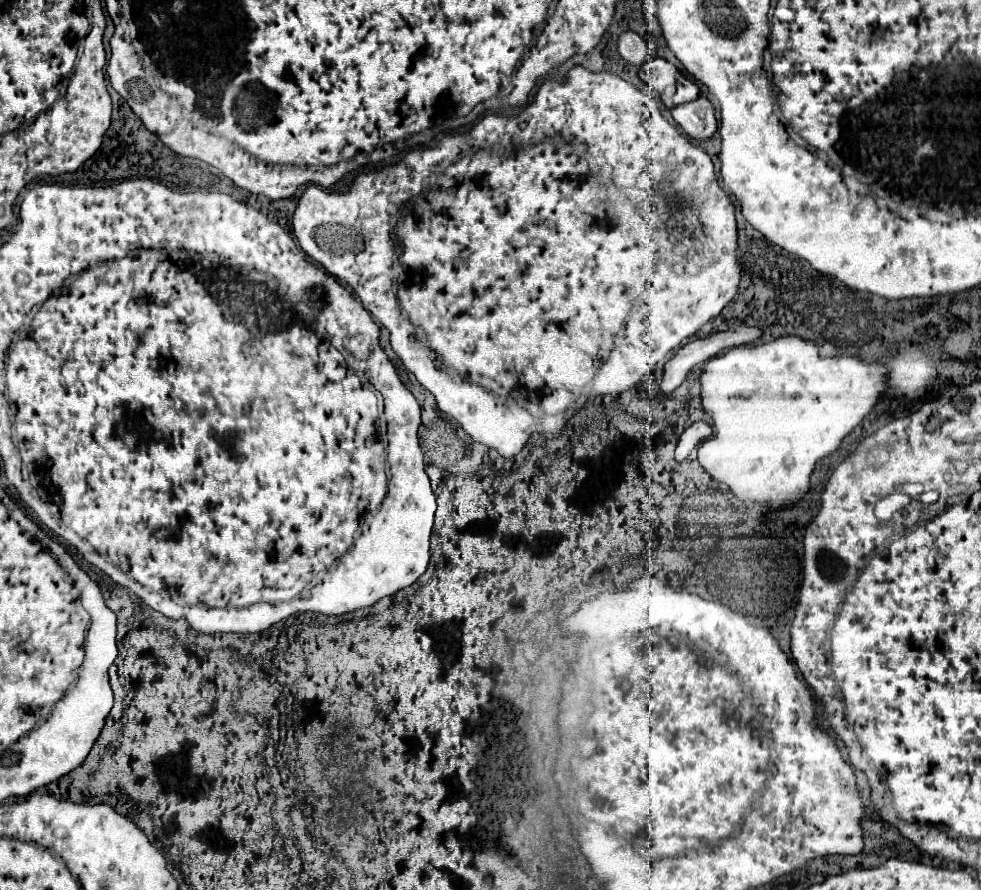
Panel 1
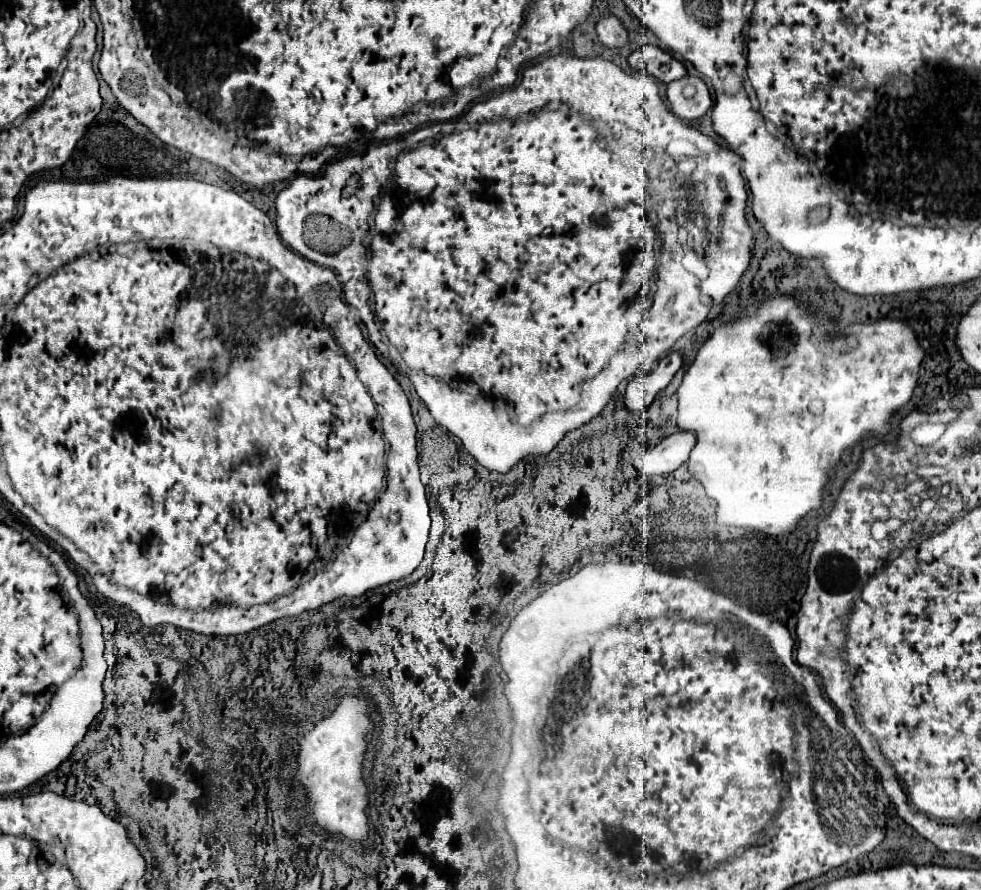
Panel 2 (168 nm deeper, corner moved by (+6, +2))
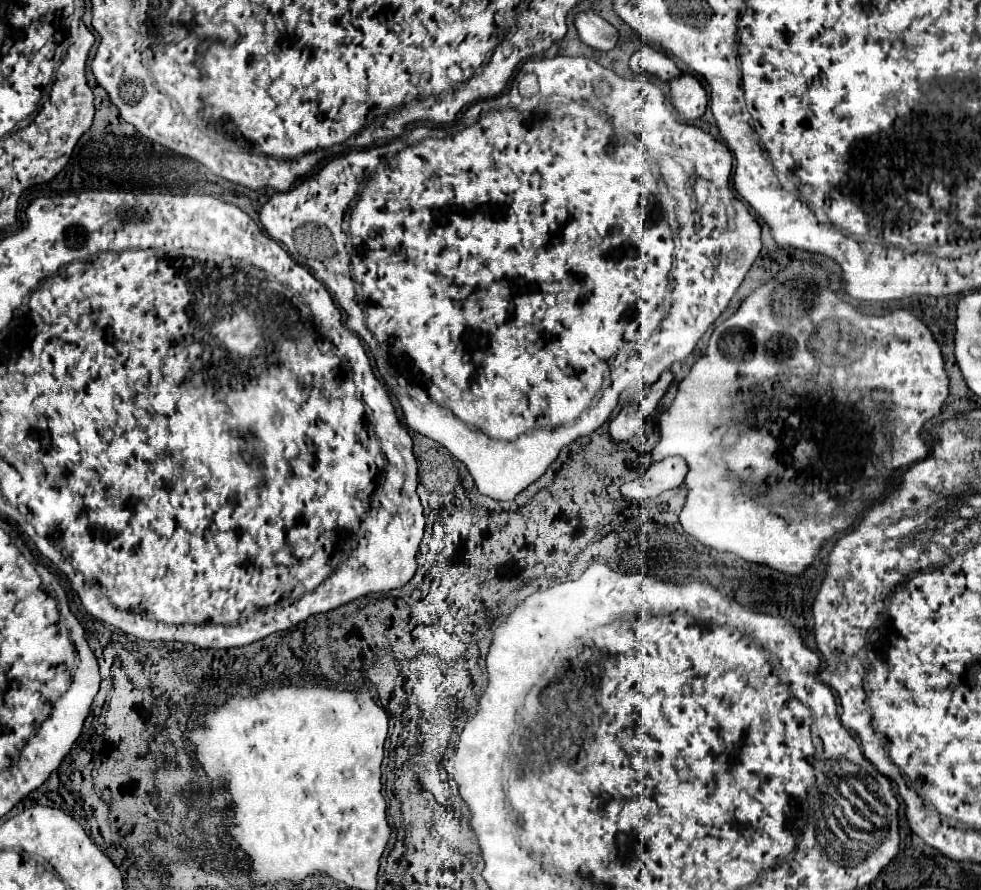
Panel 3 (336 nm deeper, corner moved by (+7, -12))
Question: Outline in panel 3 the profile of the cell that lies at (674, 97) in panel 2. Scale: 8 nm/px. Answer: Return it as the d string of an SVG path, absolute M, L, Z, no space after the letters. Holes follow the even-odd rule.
M693 73L669 81L669 97L683 121L697 121L707 109L707 91Z

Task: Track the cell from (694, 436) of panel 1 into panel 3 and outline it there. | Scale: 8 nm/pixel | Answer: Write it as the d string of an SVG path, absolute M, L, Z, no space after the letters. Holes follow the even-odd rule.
M679 455L651 463L651 467L643 469L635 481L623 485L623 495L631 499L649 499L667 489L675 489L685 481L687 469L685 459Z

